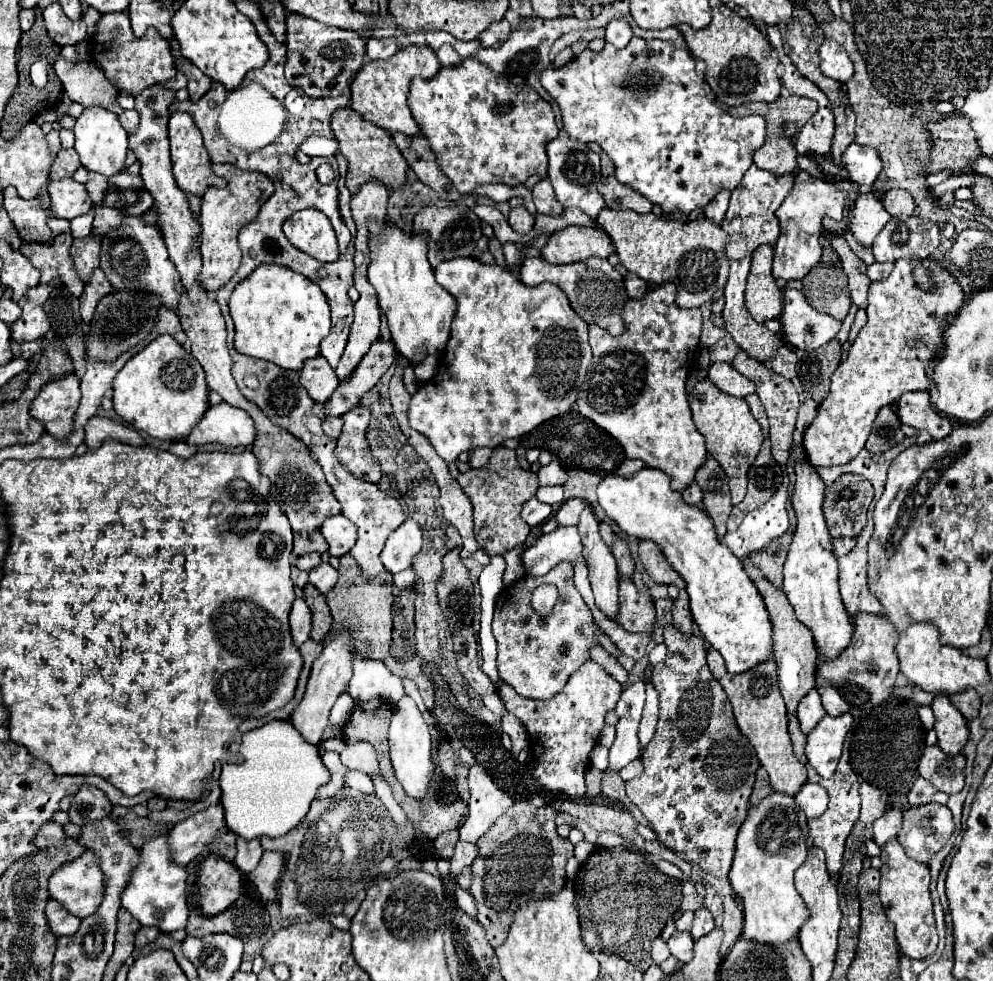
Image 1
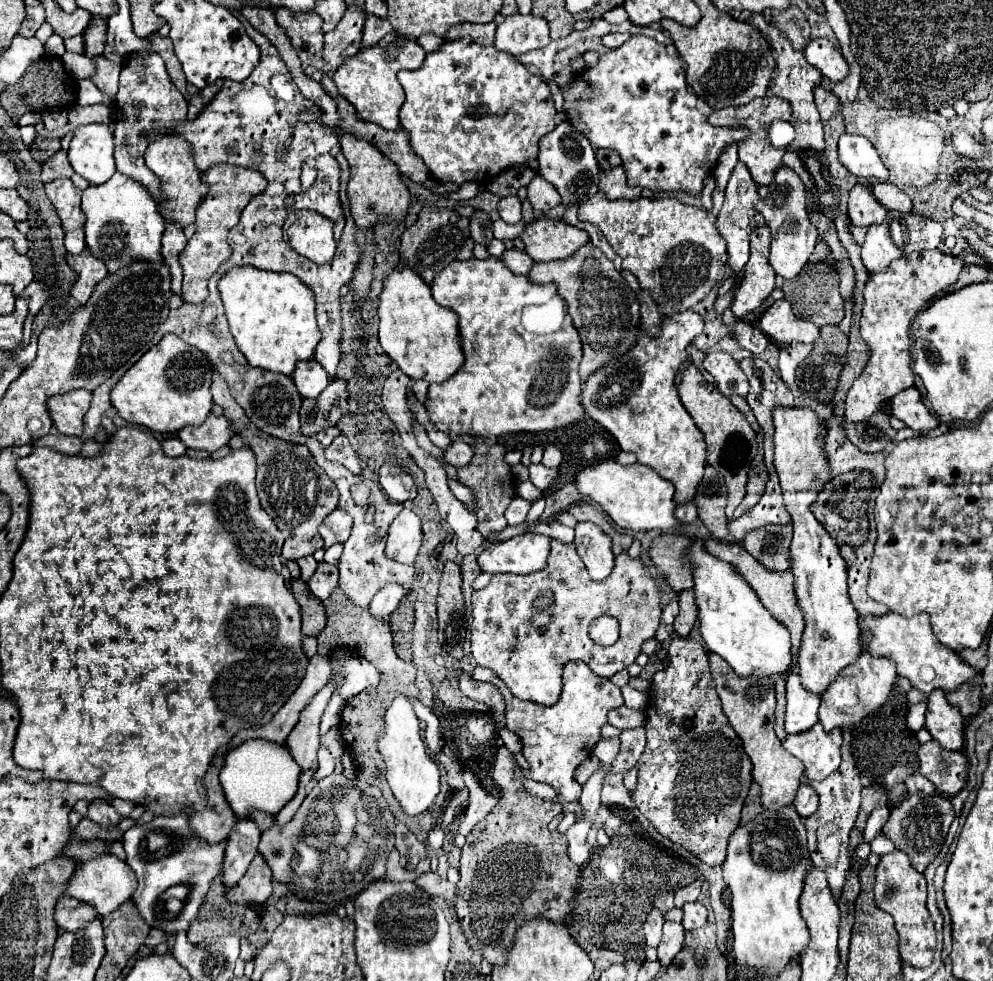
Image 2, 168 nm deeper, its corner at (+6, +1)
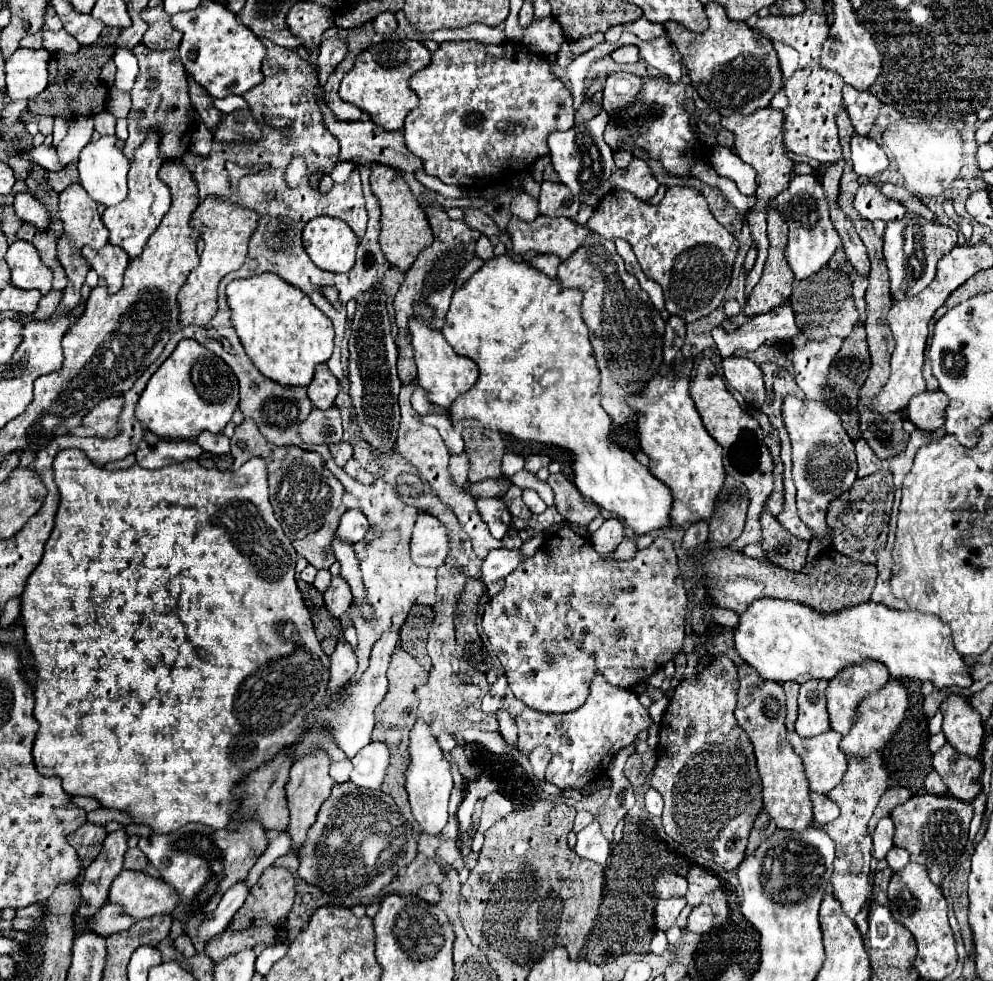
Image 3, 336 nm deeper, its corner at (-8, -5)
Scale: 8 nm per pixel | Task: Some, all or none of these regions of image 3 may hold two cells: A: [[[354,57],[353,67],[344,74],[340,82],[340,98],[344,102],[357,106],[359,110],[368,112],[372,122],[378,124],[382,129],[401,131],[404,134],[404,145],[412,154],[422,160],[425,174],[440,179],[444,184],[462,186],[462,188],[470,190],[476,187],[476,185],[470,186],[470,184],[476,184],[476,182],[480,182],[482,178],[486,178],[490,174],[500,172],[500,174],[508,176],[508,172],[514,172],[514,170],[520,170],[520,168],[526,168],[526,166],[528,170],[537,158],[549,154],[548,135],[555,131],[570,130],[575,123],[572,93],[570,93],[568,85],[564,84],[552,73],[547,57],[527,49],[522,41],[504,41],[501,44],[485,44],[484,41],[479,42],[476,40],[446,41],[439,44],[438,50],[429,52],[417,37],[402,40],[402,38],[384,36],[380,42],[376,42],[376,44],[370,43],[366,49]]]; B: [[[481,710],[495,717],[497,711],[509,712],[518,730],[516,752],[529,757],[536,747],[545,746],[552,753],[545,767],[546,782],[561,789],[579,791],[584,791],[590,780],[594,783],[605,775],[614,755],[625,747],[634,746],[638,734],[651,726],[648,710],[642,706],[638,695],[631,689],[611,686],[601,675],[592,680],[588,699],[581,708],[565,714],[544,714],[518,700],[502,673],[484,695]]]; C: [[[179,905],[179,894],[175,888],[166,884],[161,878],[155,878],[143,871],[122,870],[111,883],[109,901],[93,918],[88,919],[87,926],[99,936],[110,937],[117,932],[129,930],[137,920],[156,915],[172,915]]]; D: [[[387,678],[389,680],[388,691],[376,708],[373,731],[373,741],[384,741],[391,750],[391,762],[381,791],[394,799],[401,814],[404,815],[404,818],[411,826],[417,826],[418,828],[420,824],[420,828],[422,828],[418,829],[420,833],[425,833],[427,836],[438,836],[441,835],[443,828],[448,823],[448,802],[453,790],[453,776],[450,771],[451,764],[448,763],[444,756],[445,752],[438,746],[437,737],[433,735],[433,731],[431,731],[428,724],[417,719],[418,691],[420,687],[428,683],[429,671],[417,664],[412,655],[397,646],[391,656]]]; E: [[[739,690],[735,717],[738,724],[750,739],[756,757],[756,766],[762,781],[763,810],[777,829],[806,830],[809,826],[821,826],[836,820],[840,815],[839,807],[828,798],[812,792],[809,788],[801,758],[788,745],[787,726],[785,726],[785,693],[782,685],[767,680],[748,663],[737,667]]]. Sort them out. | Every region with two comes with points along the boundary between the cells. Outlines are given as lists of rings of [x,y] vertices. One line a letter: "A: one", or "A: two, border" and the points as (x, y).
A: two, border (431, 52), (430, 61), (408, 80), (417, 103), (403, 119), (400, 130)
B: one
C: two, border (108, 901), (119, 904), (128, 914), (137, 919)
D: two, border (417, 719), (410, 728), (406, 750), (408, 761), (404, 770), (404, 788), (416, 825)
E: two, border (810, 790), (808, 796), (812, 805), (813, 820), (816, 824)

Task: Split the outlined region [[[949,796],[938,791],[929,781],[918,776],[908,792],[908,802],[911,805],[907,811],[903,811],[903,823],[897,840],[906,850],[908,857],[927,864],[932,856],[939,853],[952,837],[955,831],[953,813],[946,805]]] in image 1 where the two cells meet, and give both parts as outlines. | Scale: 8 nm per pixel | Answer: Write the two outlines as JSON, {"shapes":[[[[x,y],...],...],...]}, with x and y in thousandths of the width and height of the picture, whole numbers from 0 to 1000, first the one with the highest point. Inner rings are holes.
{"shapes":[[[[924,791],[914,807],[914,818],[917,822],[932,821],[932,819],[953,820],[955,814],[955,809],[945,806],[928,791]]],[[[932,819],[909,827],[903,856],[914,874],[934,881],[946,870],[962,847],[960,829],[953,820]]]]}

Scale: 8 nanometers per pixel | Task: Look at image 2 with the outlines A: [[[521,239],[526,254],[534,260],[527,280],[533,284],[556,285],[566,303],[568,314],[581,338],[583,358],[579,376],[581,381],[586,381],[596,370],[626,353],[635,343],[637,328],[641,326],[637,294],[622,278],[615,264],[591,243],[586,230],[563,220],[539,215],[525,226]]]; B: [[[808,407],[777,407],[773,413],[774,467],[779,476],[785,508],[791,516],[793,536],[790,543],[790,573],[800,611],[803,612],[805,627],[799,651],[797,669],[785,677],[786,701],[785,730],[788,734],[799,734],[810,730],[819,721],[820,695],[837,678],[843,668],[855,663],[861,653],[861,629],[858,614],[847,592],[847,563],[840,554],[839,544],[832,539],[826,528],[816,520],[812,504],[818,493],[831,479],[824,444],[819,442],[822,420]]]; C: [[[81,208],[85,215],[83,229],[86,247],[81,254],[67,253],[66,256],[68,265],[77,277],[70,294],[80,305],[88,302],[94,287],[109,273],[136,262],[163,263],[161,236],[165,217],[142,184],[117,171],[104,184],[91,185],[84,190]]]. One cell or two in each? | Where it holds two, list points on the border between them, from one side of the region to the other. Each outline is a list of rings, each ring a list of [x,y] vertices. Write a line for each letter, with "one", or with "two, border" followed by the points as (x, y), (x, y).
A: two, border (590, 243), (582, 245), (567, 257), (534, 262)
B: two, border (796, 670), (801, 683), (807, 689), (819, 695)
C: two, border (86, 246), (95, 257), (103, 262), (108, 273)

